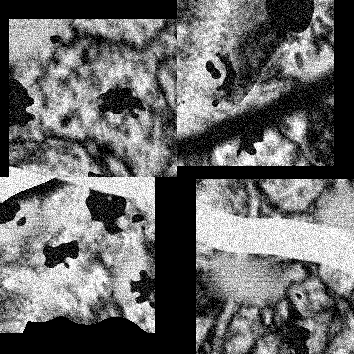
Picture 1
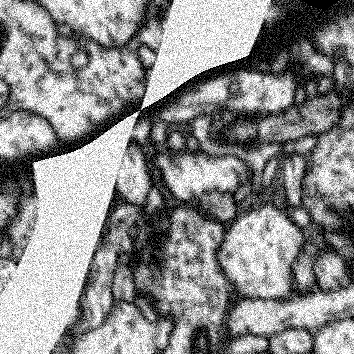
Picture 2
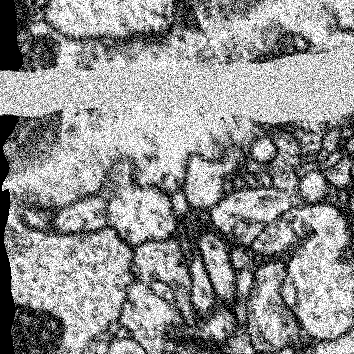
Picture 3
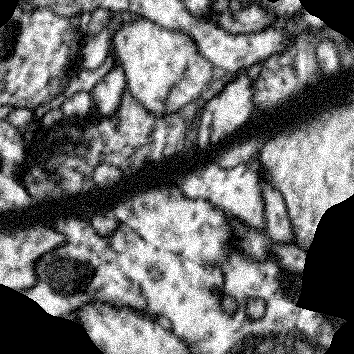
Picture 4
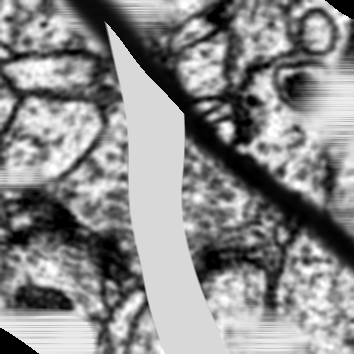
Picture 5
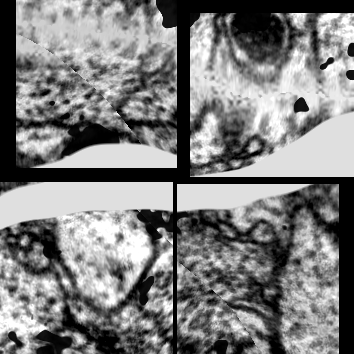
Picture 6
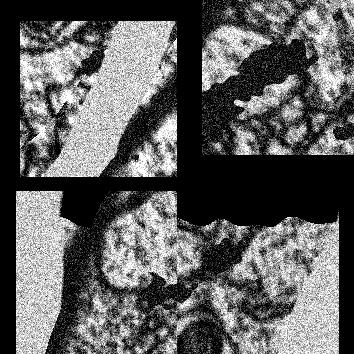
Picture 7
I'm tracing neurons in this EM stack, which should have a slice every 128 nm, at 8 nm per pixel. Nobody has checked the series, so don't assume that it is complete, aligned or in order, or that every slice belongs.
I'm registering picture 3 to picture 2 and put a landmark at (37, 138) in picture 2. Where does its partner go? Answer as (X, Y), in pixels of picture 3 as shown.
(139, 183)

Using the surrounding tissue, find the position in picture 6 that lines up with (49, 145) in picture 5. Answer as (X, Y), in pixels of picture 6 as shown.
(106, 261)

